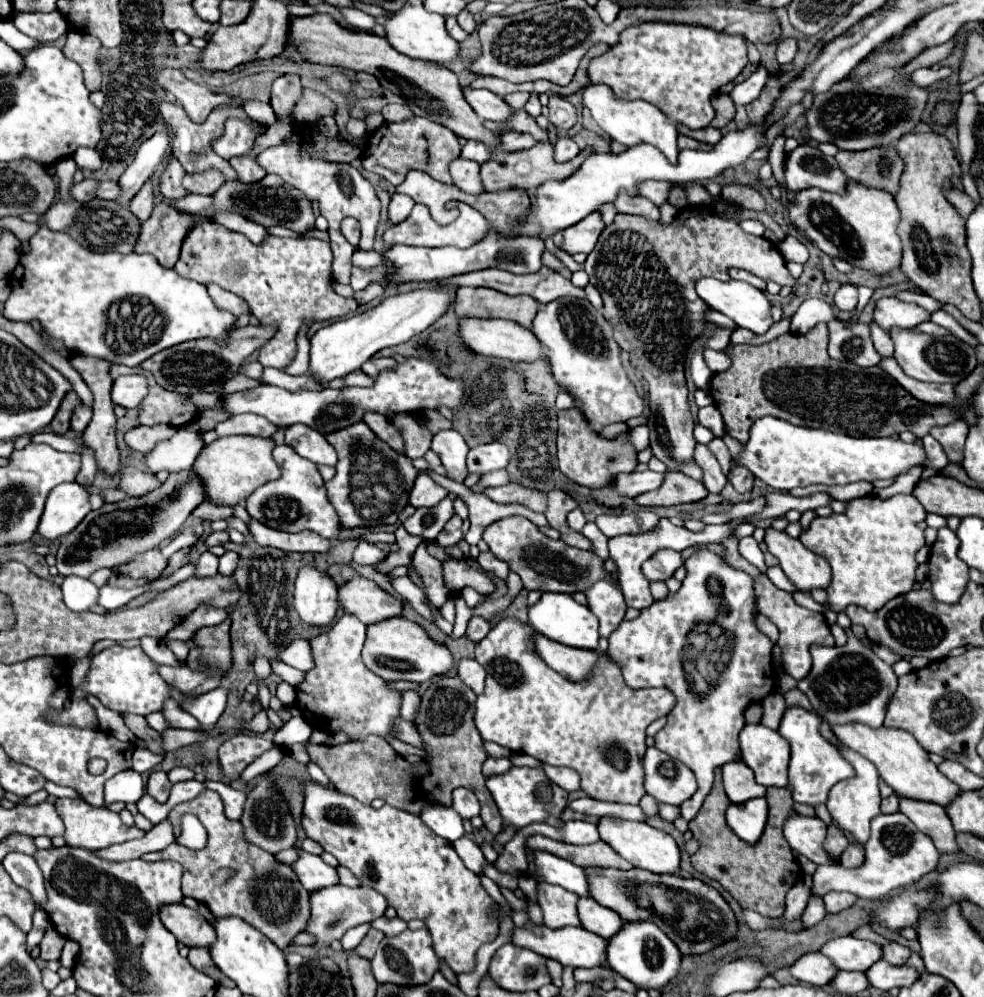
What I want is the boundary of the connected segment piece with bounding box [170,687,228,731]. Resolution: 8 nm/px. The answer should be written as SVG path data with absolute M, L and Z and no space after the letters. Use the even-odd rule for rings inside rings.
M170 687L170 696L177 701L184 711L188 711L190 715L194 715L202 729L208 731L214 727L214 723L218 721L218 717L222 715L224 707L226 707L226 695L228 691L224 687L216 687L212 691L208 691L206 695L190 698L184 697L184 694Z

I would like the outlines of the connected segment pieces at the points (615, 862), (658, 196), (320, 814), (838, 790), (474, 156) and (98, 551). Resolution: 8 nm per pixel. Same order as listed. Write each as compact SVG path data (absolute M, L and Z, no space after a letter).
M532 835L526 843L534 851L548 851L562 859L568 859L580 867L614 867L614 869L630 869L632 863L628 863L624 857L620 857L606 841L596 841L592 845L568 845L554 839L548 839L544 835Z
M644 181L644 185L640 185L640 195L648 197L652 203L662 205L668 201L670 191L674 189L672 183L664 183L664 181Z
M316 781L304 783L302 827L310 839L320 843L326 853L332 853L342 867L348 867L356 875L360 887L370 887L384 895L388 905L396 909L400 919L424 921L428 931L432 933L436 955L446 959L454 973L474 971L478 949L484 943L492 943L498 935L498 921L488 917L488 909L494 901L480 885L478 875L464 867L450 841L444 841L442 837L432 833L432 829L428 829L414 813L390 805L384 805L382 809L372 809L370 805L362 805L354 797L344 795L334 787L324 787Z
M842 743L838 745L838 751L840 755L856 769L856 775L852 779L844 779L844 781L838 781L830 793L828 793L828 799L826 799L826 807L832 815L832 819L838 823L838 827L846 833L852 835L852 839L856 839L858 843L866 843L868 837L870 837L870 821L880 815L880 793L878 793L878 771L876 767L864 759L862 755L854 753L854 751L848 751L848 747L844 747Z
M466 141L466 145L462 147L460 157L484 163L484 161L488 161L488 147L484 143L480 143L480 141Z
M182 469L170 473L168 479L154 491L144 497L128 497L118 503L104 503L100 509L88 513L84 521L68 533L58 551L56 567L60 575L78 575L90 577L98 569L114 569L134 559L140 553L146 553L158 547L168 537L176 535L188 515L204 501L206 487L194 469Z

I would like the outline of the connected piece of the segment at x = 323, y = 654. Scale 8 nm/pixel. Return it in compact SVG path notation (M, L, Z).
M342 615L332 629L310 639L314 669L306 671L304 681L296 685L296 707L310 721L314 729L322 729L330 735L346 733L350 741L364 741L368 735L396 737L394 721L400 717L402 691L388 687L372 673L360 657L366 641L366 625L352 615Z

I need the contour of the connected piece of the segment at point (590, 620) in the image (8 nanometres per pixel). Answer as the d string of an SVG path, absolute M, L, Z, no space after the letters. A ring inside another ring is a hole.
M542 593L542 597L528 607L528 623L540 635L578 649L598 649L598 617L584 605L576 603L568 593Z

